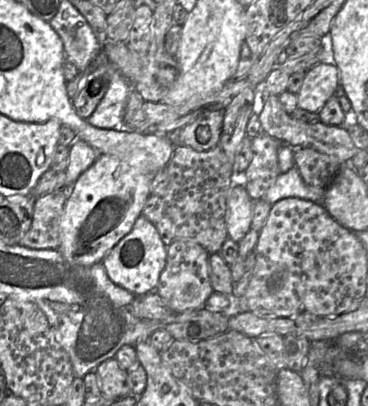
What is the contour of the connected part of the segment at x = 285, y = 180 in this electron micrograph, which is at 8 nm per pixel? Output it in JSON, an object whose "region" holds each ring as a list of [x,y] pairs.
{"region":[[[292,167],[287,172],[279,174],[262,199],[270,205],[288,197],[296,197],[323,204],[324,194],[325,189],[307,185],[303,181],[298,169]]]}

